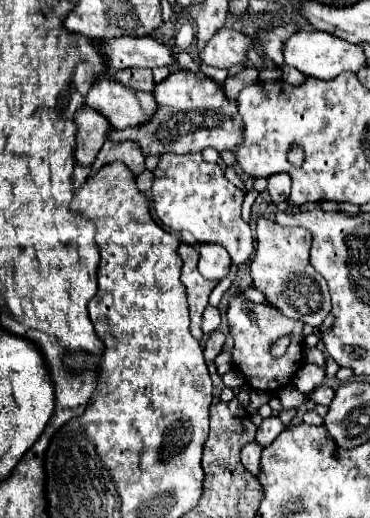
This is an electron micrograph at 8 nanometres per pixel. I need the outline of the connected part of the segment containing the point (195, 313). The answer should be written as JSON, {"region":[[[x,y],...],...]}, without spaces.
{"region":[[[182,244],[180,246],[180,258],[184,260],[184,268],[182,268],[182,282],[186,286],[188,292],[188,302],[190,302],[190,332],[196,340],[202,340],[204,332],[200,328],[202,324],[202,312],[208,306],[208,296],[210,292],[216,288],[218,282],[214,280],[206,280],[202,278],[202,274],[198,272],[198,250]]]}

